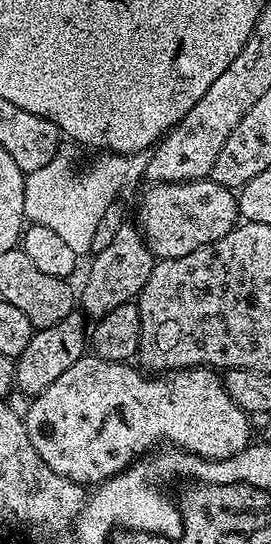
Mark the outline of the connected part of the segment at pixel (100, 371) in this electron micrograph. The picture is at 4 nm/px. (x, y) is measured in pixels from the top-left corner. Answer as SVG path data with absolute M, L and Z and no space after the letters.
M84 355L30 404L25 412L29 443L37 447L37 455L45 459L54 473L84 487L95 487L110 477L116 477L140 455L154 450L163 442L209 461L224 461L226 457L246 449L253 436L247 414L233 403L233 399L229 399L220 374L210 367L177 369L173 373L150 377L134 364Z

